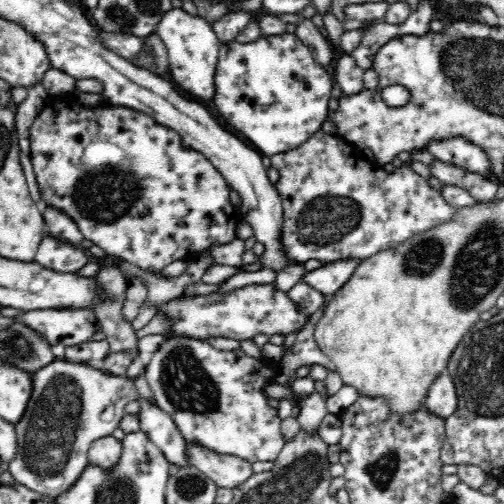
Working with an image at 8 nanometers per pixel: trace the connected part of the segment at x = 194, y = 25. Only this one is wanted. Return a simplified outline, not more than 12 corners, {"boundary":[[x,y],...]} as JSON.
{"boundary":[[168,9],[156,35],[174,84],[213,100],[221,42],[208,20]]}

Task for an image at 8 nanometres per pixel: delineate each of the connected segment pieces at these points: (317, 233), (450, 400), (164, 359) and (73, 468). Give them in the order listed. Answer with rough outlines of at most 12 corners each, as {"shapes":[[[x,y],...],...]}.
{"shapes":[[[322,129],[272,155],[283,252],[366,259],[456,216]],[[448,372],[428,389],[425,406],[445,420],[457,409],[457,390]],[[167,336],[146,358],[186,441],[250,464],[285,443],[278,361]],[[56,360],[15,424],[15,482],[54,499],[138,398],[134,378]]]}

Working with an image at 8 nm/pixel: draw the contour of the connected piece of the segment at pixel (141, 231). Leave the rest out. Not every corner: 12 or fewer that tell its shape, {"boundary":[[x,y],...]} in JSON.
{"boundary":[[46,102],[41,207],[158,273],[237,238],[231,186],[148,113]]}

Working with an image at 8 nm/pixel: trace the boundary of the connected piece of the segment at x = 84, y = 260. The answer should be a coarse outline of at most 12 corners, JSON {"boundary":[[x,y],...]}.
{"boundary":[[46,234],[35,262],[54,272],[76,273],[87,251]]}

